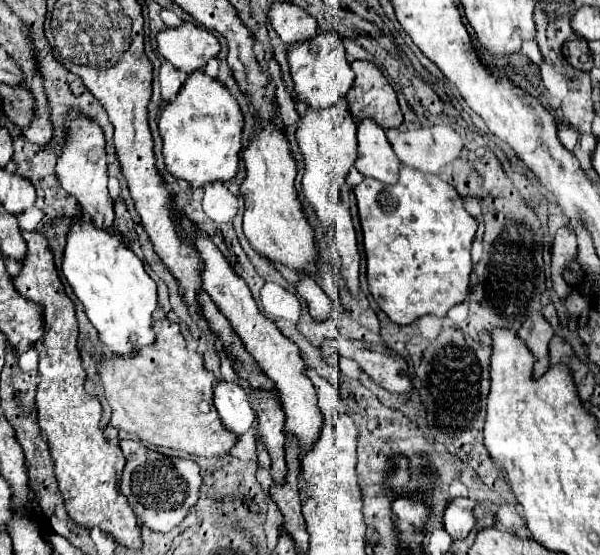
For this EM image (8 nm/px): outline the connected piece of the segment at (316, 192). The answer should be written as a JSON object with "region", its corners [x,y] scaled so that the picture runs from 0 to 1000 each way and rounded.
{"region":[[[565,178],[562,189],[552,189],[548,196],[515,196],[508,207],[502,207],[498,232],[495,232],[495,258],[505,276],[508,312],[502,323],[505,355],[508,362],[525,377],[528,398],[542,416],[542,427],[552,431],[558,416],[558,402],[552,391],[552,366],[558,359],[568,359],[568,337],[575,333],[578,308],[592,297],[595,283],[595,225],[578,196],[578,178]]]}

